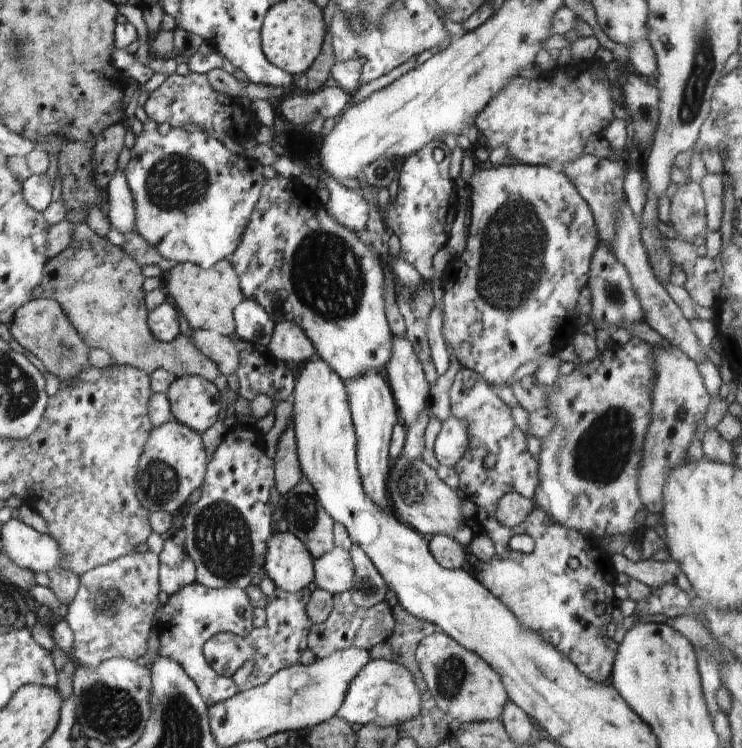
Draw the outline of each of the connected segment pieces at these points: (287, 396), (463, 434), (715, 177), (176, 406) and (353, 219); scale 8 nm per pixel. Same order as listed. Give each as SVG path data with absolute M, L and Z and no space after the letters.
M231 337L231 341L236 345L239 352L239 363L236 367L238 376L239 395L250 402L258 395L269 396L277 405L280 401L290 400L295 387L295 378L292 374L291 366L280 362L267 347L257 346L246 342L240 337Z
M454 415L441 424L433 450L439 464L453 468L462 458L468 446L469 436L467 426Z
M707 171L698 183L705 200L705 221L708 232L718 231L722 218L723 181L722 174Z
M198 375L176 377L166 395L174 420L189 426L200 436L217 421L224 408L214 383Z
M334 178L326 179L329 199L324 207L326 212L348 230L360 234L369 217L369 206L364 197L355 190L340 185Z

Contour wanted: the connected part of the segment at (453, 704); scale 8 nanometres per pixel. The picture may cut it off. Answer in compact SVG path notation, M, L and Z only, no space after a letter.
M444 632L425 636L415 650L415 659L428 692L438 708L460 723L500 720L508 695L501 676L475 652L461 647Z

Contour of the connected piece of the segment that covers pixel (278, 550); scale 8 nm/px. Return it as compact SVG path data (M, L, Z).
M281 529L272 532L267 538L267 551L263 564L263 573L267 574L272 582L280 590L287 593L295 593L306 588L313 581L313 564L315 559L308 549L291 532Z

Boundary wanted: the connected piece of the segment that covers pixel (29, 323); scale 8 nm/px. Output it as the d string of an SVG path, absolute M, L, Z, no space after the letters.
M32 299L22 307L15 309L13 320L9 324L11 336L24 347L24 350L32 352L47 372L58 376L62 384L72 383L77 374L89 364L89 346L78 336L76 329L69 321L68 314L54 299Z

